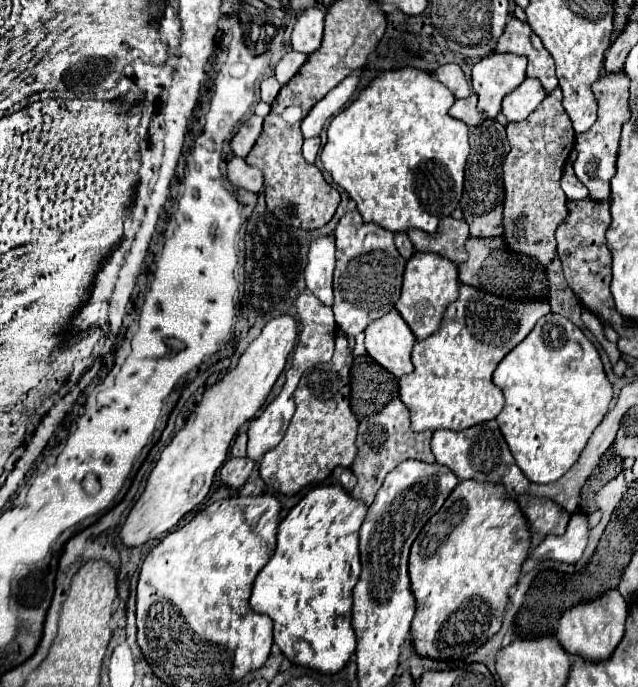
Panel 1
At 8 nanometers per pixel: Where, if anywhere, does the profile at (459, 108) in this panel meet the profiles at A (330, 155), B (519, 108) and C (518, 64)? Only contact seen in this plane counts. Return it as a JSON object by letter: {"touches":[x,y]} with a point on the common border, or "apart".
{"A":{"touches":[455,117]},"B":"apart","C":{"touches":[477,106]}}

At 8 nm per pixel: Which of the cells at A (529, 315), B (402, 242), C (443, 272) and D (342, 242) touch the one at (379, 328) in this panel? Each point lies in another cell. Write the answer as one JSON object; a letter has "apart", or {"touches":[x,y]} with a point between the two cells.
{"A":{"touches":[411,362]},"B":"apart","C":{"touches":[405,323]},"D":{"touches":[377,318]}}

